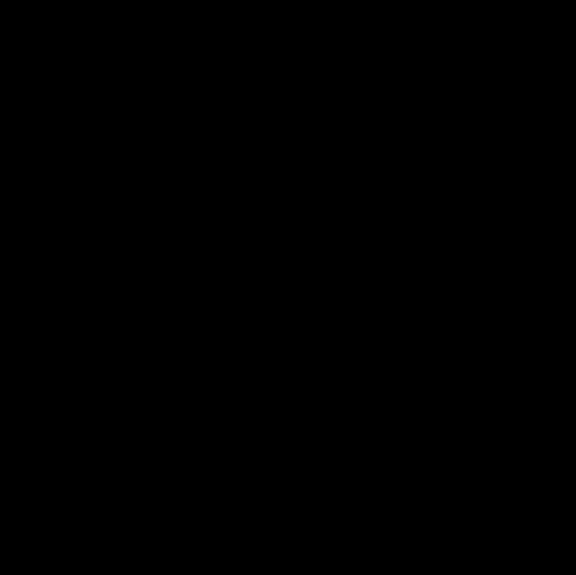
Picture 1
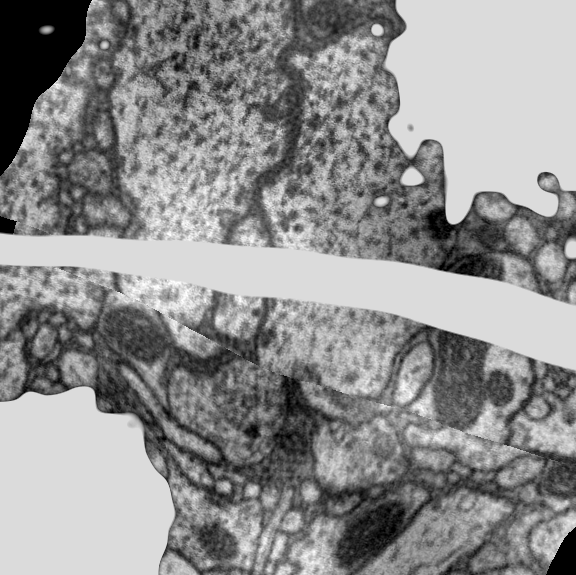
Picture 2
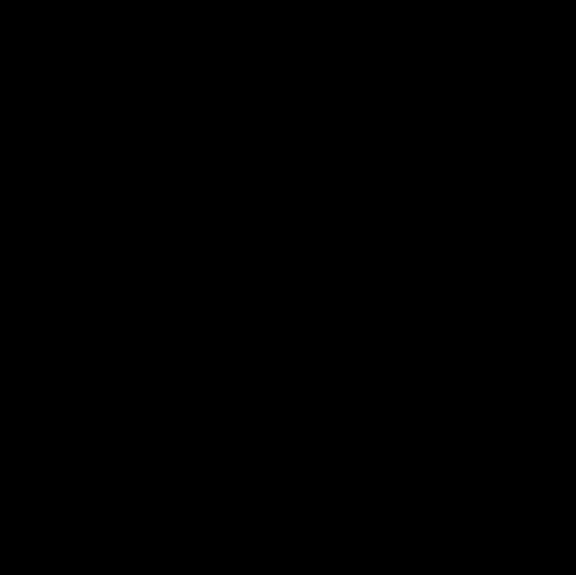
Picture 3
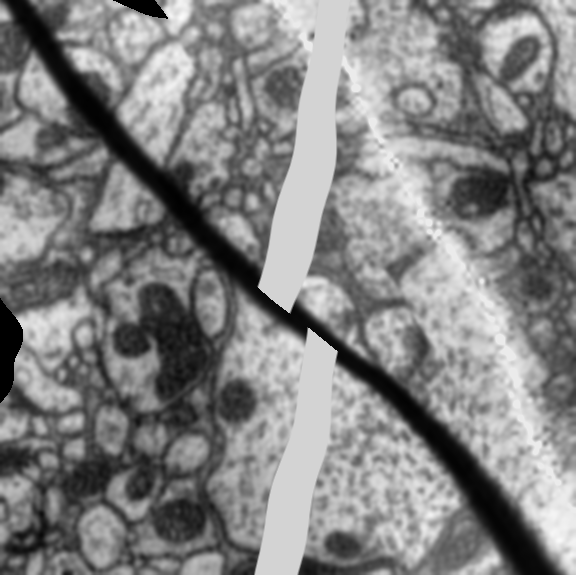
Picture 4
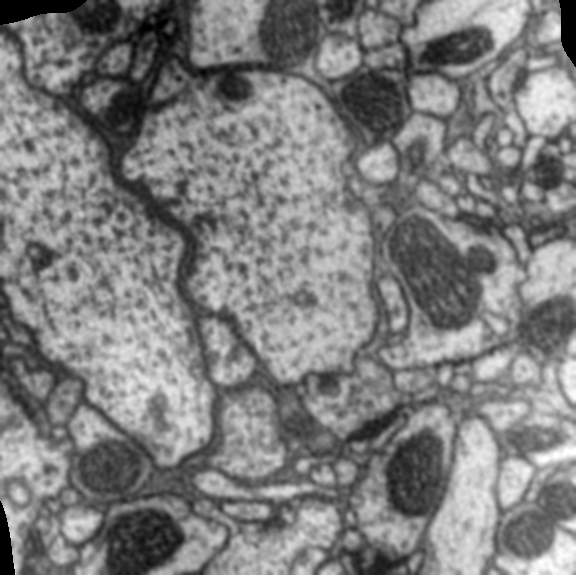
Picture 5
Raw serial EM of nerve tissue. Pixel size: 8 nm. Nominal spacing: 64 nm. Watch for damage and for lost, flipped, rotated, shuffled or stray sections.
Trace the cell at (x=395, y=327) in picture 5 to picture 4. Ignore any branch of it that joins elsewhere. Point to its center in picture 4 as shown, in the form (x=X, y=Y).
(x=210, y=294)

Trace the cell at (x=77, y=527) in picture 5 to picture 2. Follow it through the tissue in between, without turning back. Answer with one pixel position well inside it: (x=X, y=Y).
(x=79, y=369)

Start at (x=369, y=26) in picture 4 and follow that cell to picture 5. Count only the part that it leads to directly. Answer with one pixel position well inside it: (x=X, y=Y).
(x=260, y=552)

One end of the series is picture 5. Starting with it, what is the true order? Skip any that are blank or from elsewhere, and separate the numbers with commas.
5, 2, 4

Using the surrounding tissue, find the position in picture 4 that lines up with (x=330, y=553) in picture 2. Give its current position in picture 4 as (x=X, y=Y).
(x=204, y=157)

